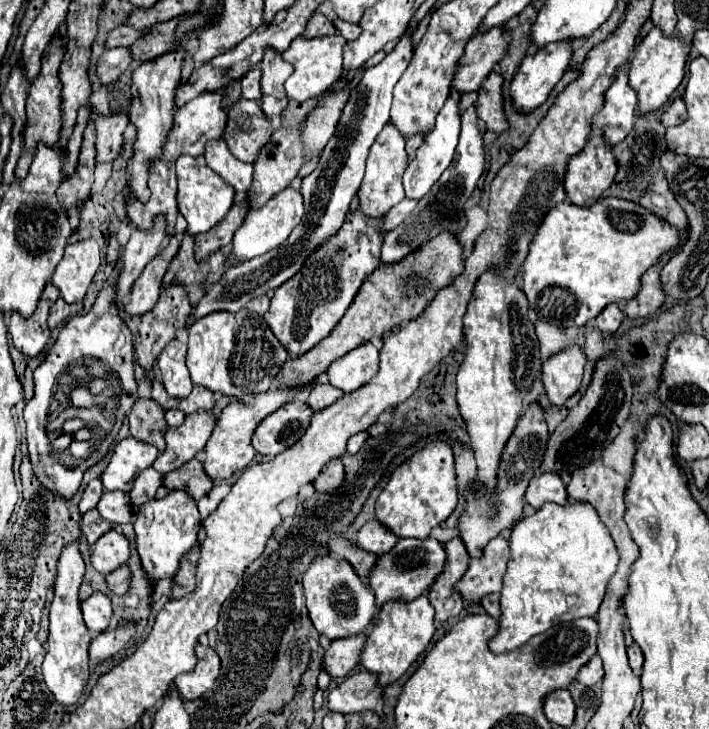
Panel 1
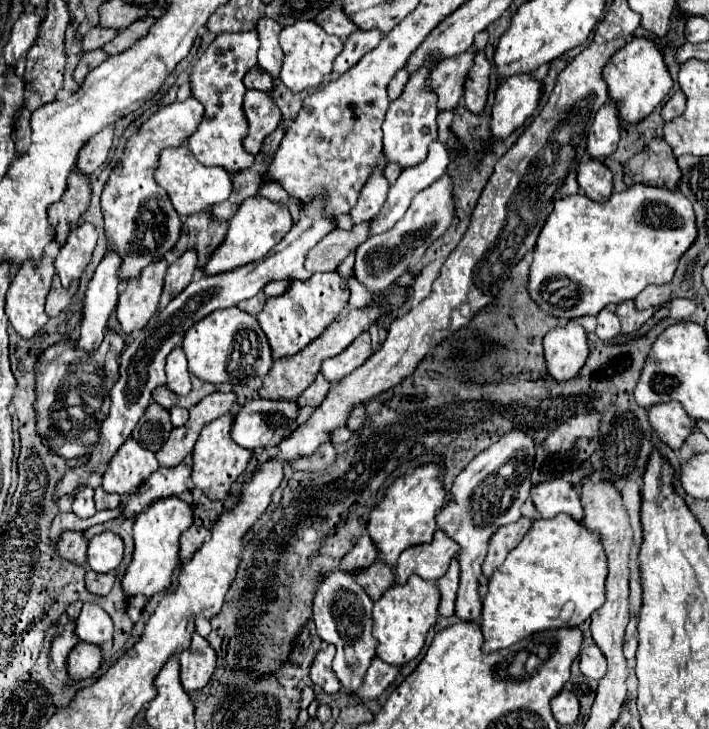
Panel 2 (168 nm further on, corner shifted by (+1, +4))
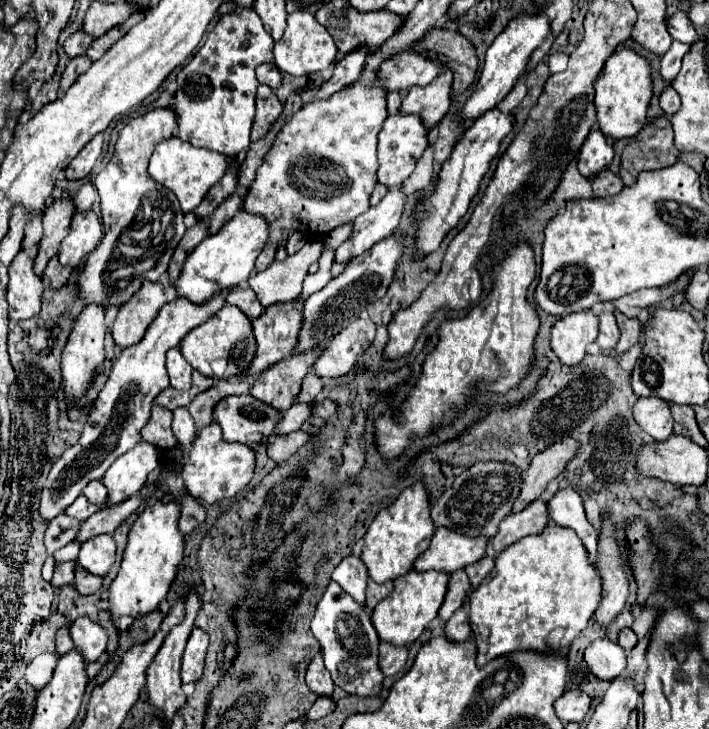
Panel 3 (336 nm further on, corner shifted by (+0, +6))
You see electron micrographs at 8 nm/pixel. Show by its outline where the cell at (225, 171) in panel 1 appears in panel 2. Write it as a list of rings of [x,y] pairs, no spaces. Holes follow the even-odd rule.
[[[255,30],[219,34],[191,72],[191,90],[193,96],[205,106],[205,114],[203,122],[187,144],[203,166],[221,166],[229,174],[237,174],[253,164],[253,156],[241,146],[241,140],[247,136],[247,120],[243,118],[245,86],[241,80],[257,64],[257,48],[259,40]]]

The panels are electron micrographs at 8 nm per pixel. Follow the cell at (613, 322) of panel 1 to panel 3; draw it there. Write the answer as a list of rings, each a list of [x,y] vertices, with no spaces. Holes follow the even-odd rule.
[[[606,312],[600,316],[600,334],[598,334],[598,340],[596,344],[602,348],[602,350],[612,350],[616,346],[620,338],[620,330],[616,326],[616,318],[612,312]]]

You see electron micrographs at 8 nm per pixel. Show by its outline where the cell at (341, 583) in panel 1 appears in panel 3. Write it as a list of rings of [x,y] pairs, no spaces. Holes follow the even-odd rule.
[[[330,582],[312,618],[312,634],[322,646],[322,656],[336,686],[356,696],[380,696],[384,674],[378,666],[380,638],[370,622],[366,608],[360,608],[336,582]]]

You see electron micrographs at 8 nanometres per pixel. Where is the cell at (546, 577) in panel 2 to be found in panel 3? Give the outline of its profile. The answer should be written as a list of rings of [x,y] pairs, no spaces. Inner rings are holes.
[[[550,522],[540,536],[528,536],[502,550],[492,572],[468,598],[470,628],[478,646],[478,666],[518,650],[562,654],[588,626],[600,606],[602,580],[588,564],[580,538]]]

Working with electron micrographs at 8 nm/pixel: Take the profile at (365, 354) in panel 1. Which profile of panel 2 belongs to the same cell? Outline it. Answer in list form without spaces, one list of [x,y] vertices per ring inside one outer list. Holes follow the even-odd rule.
[[[363,332],[345,352],[341,352],[339,356],[327,358],[321,366],[321,374],[329,382],[339,382],[341,378],[345,378],[353,370],[357,370],[371,354],[373,354],[373,348],[371,348],[369,332]]]

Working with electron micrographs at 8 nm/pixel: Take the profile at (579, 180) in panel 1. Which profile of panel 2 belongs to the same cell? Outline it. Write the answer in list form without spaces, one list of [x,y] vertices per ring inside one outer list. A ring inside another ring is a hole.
[[[589,158],[577,166],[577,182],[583,188],[585,196],[595,202],[609,200],[613,192],[611,184],[611,170],[595,158]]]

